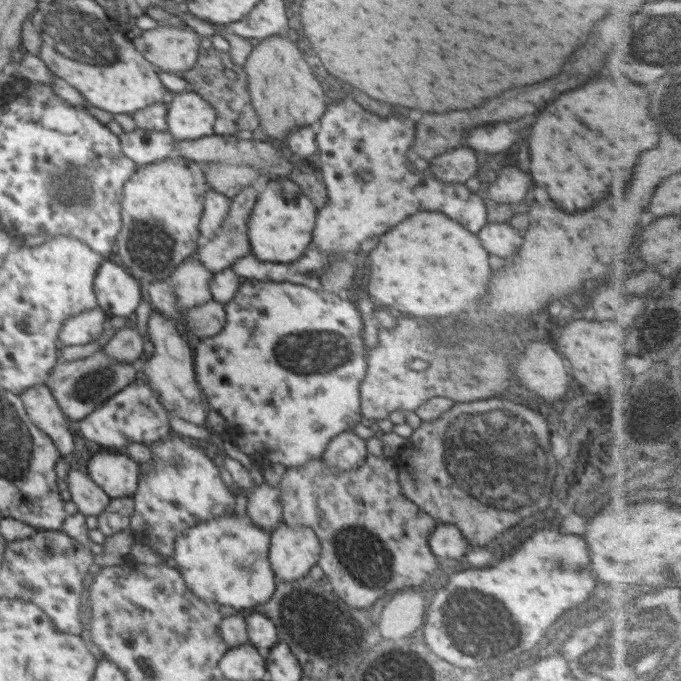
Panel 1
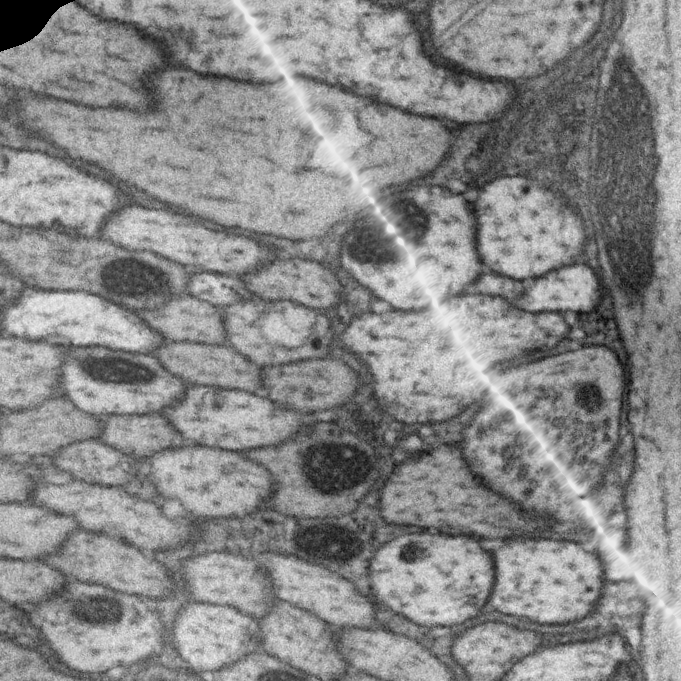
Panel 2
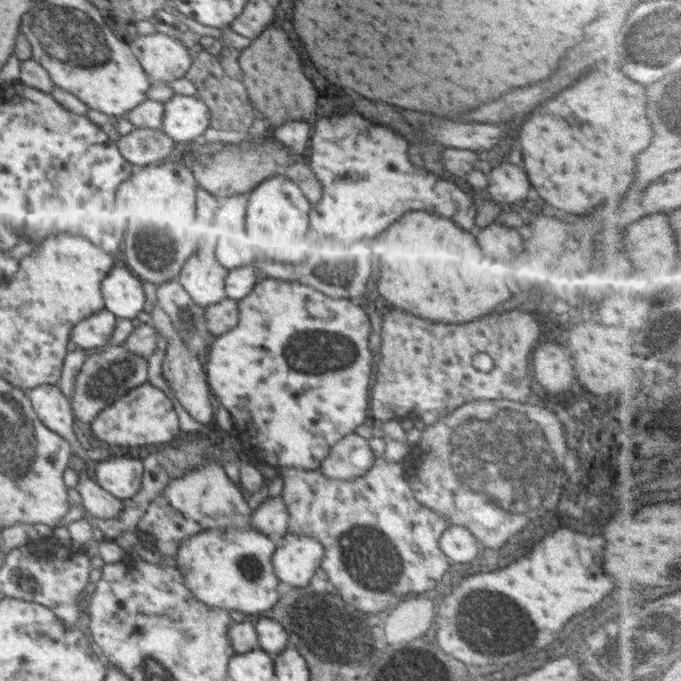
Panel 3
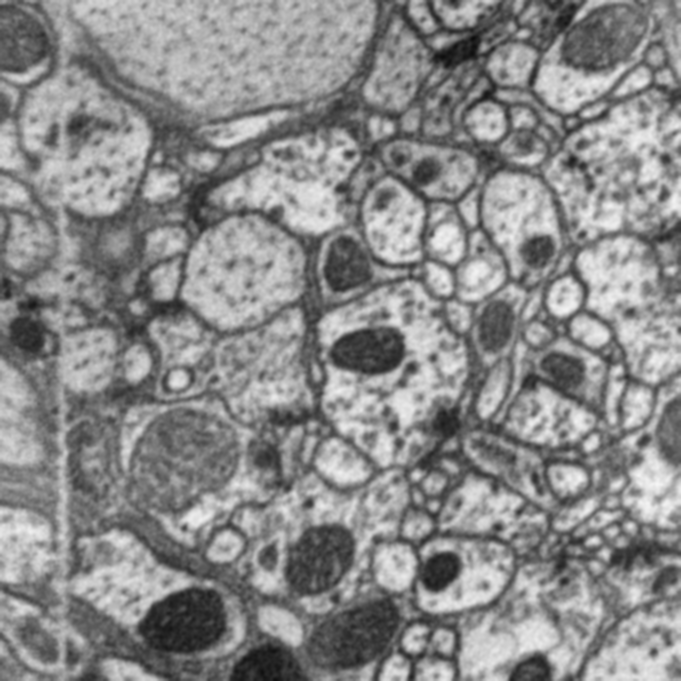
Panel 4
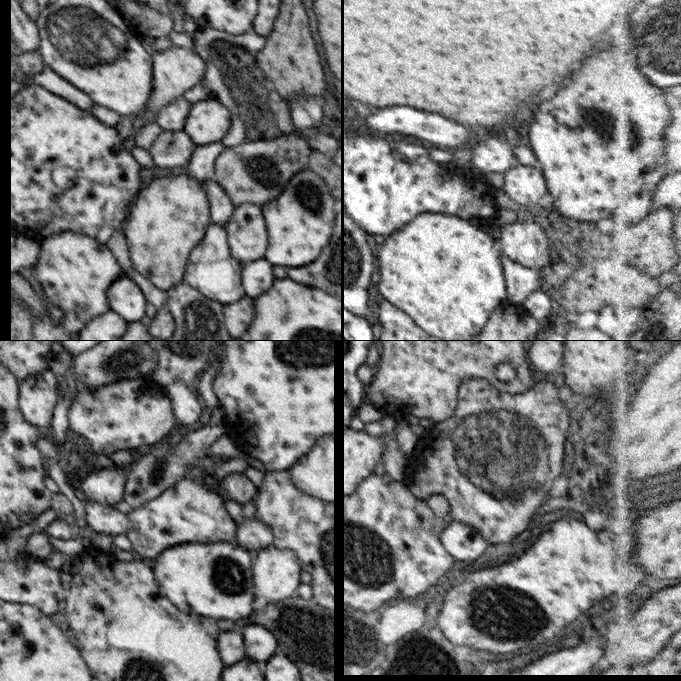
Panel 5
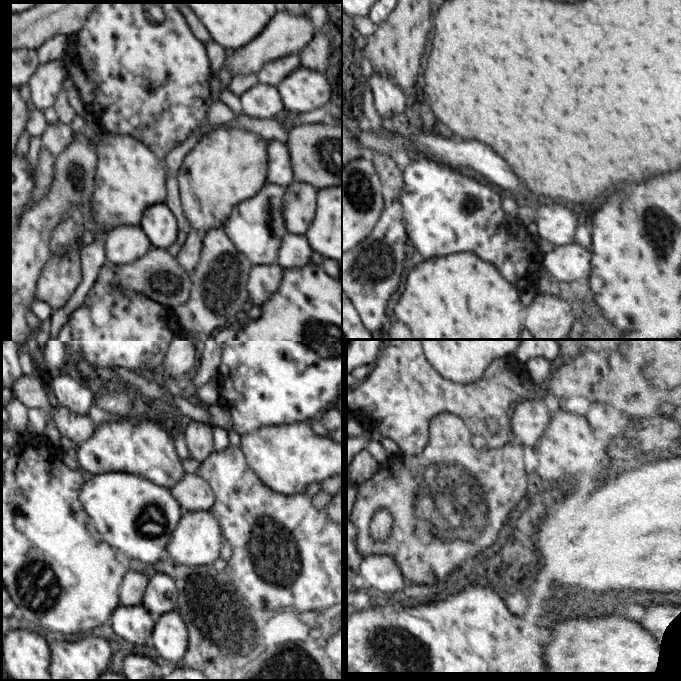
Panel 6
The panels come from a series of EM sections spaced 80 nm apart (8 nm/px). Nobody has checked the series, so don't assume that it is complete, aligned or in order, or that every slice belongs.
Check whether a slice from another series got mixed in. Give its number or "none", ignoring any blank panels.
2

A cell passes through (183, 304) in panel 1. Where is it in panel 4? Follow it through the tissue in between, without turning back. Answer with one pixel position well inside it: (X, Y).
(483, 271)

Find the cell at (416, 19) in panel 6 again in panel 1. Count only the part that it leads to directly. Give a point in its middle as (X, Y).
(285, 96)

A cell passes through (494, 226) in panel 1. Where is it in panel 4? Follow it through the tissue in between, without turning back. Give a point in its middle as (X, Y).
(160, 243)

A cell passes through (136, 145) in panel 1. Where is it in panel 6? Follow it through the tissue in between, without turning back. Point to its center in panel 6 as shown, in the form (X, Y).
(262, 101)

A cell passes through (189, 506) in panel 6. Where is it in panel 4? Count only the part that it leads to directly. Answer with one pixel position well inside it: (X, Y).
(416, 527)

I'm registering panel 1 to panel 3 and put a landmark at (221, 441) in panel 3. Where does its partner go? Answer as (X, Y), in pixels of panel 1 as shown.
(214, 440)

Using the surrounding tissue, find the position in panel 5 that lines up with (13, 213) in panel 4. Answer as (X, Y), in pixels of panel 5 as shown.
(670, 212)

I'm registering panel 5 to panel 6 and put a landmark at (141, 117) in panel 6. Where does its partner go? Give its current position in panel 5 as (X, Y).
(70, 209)

